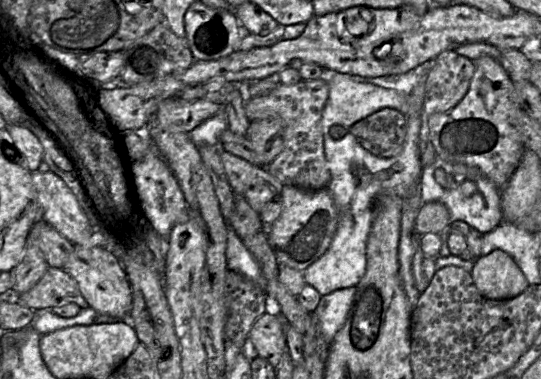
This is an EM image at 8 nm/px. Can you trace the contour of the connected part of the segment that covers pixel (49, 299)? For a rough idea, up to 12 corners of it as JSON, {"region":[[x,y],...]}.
{"region":[[48,267],[17,302],[32,310],[89,307],[77,282]]}

